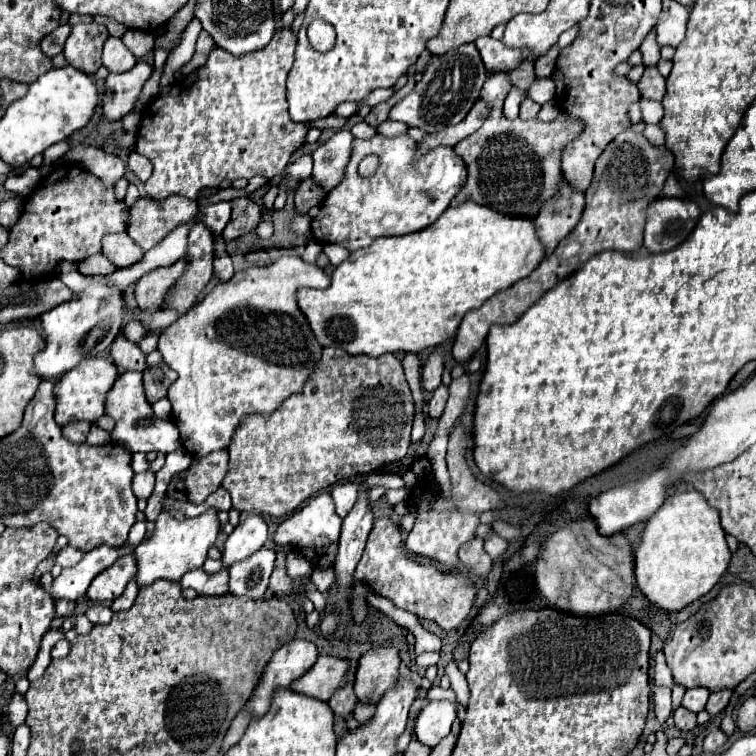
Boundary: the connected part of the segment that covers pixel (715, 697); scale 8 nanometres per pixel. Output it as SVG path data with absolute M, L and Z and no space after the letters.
M719 690L719 692L711 692L711 696L709 696L709 702L707 702L707 712L711 714L711 716L715 716L715 714L719 714L725 706L727 706L727 702L729 702L729 698L731 698L731 690Z

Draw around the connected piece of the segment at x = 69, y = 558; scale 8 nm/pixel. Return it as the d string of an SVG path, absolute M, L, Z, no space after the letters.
M66 546L61 552L59 552L59 554L57 554L57 556L55 556L55 564L63 566L63 568L75 566L83 556L85 556L85 552Z

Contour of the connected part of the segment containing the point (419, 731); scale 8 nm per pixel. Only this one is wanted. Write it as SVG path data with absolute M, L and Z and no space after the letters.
M431 700L415 720L415 736L425 746L439 744L457 718L457 704L451 700Z

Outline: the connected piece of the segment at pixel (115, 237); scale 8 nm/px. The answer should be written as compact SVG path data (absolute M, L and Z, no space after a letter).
M125 232L105 234L103 236L103 248L101 248L101 252L115 266L131 266L131 264L135 264L135 262L139 262L143 258L141 248Z

